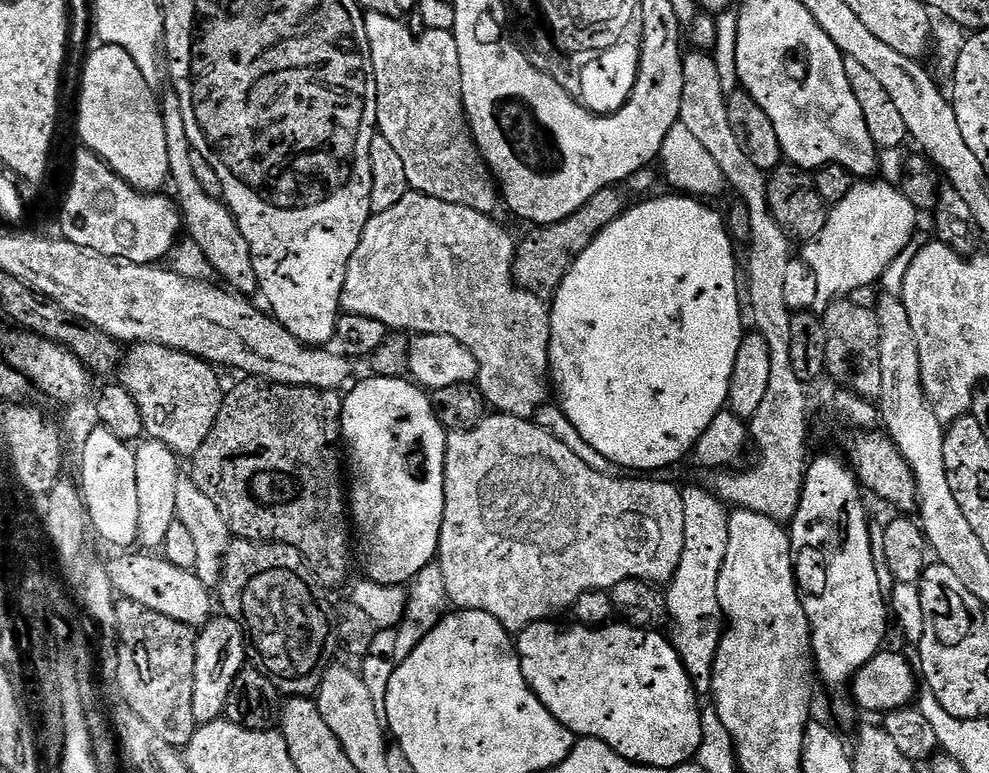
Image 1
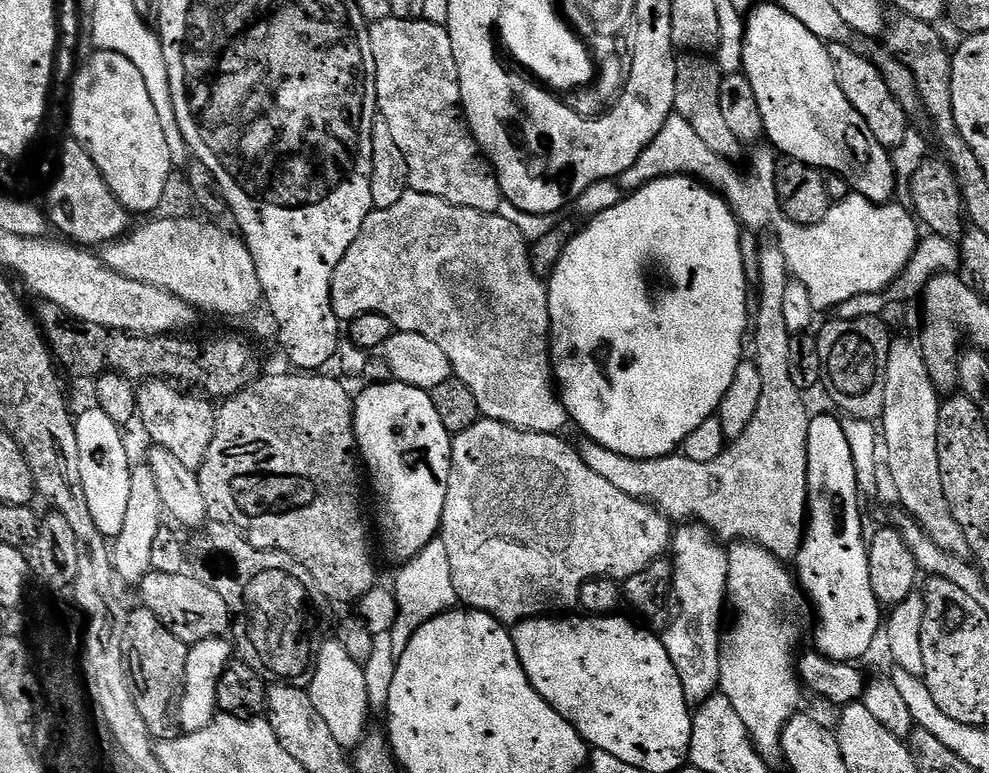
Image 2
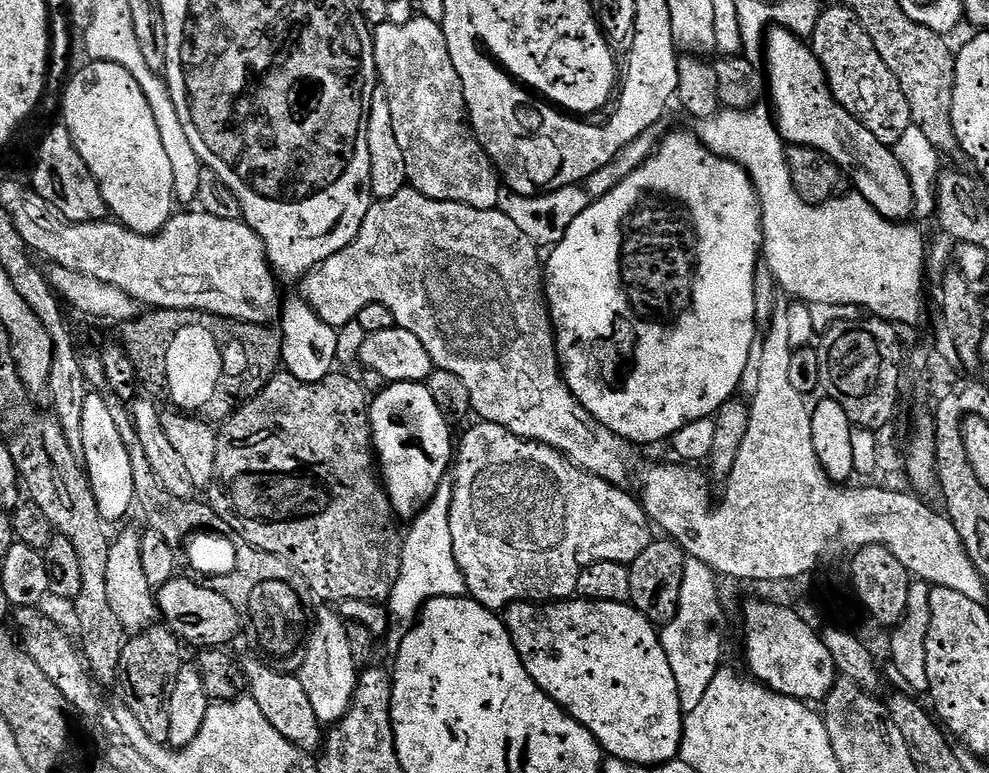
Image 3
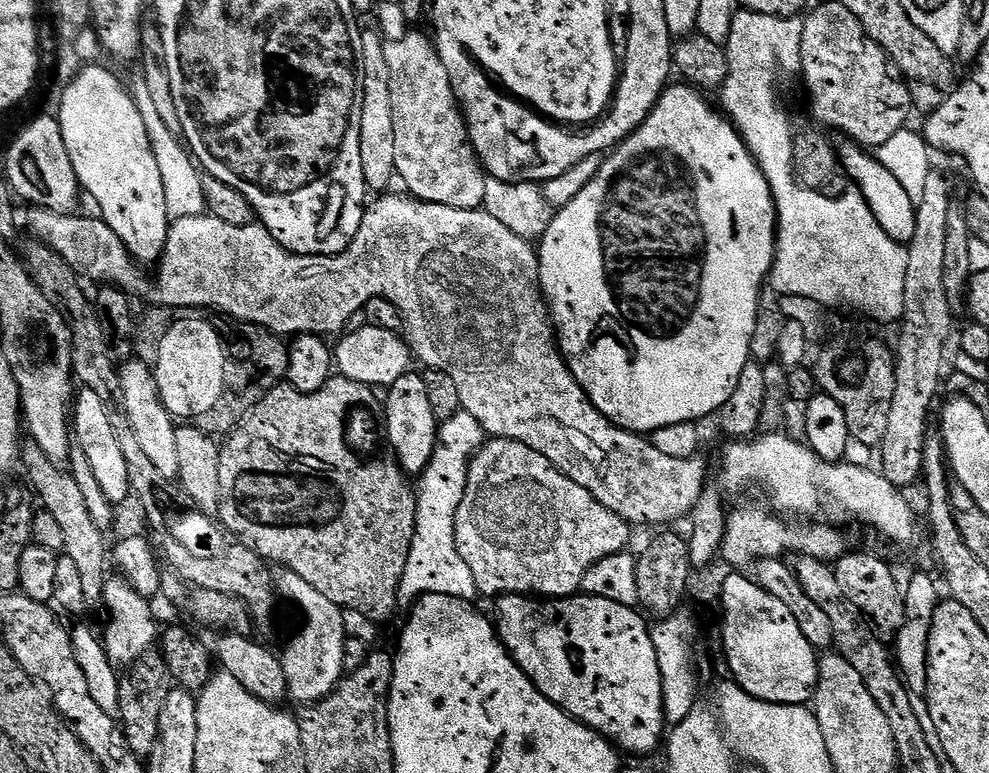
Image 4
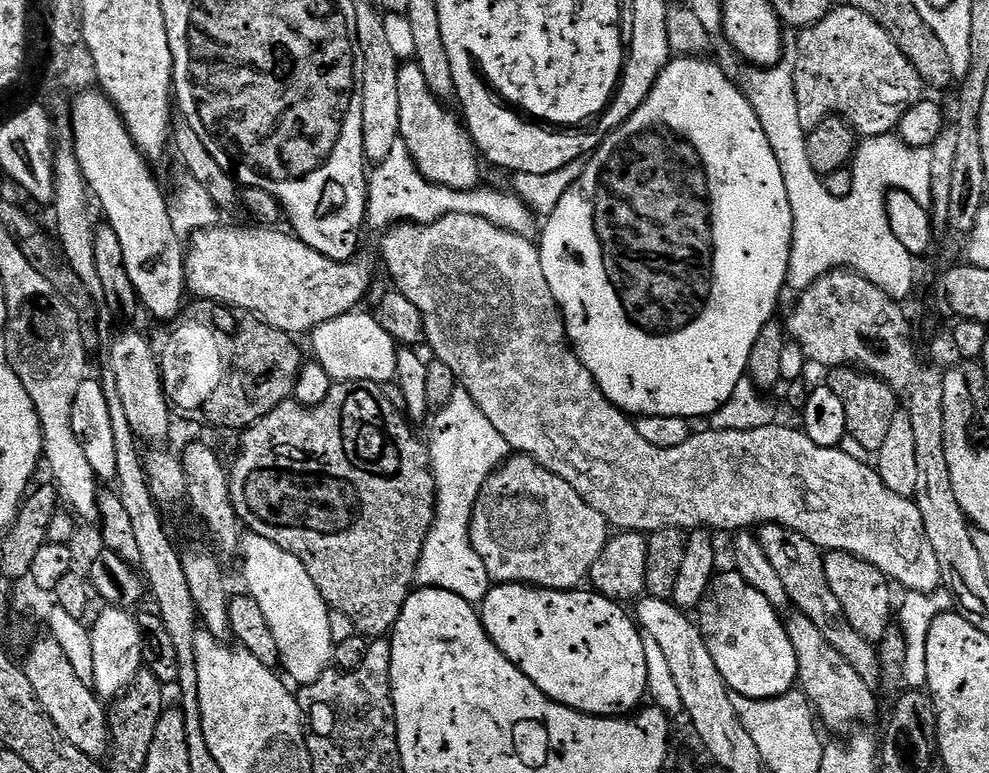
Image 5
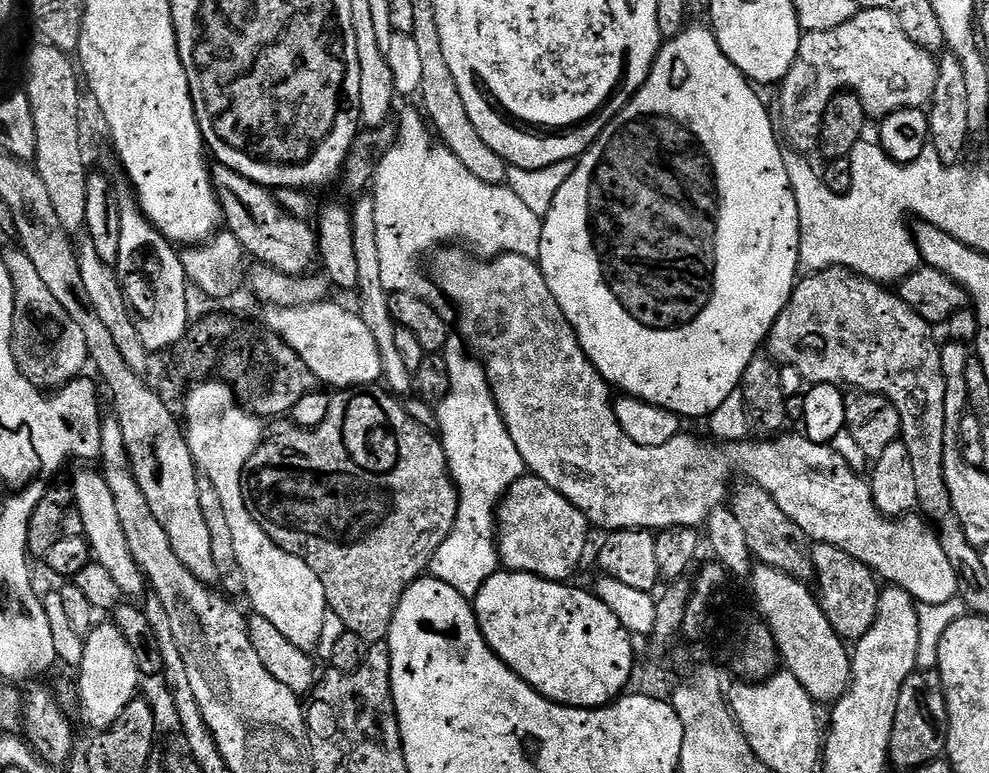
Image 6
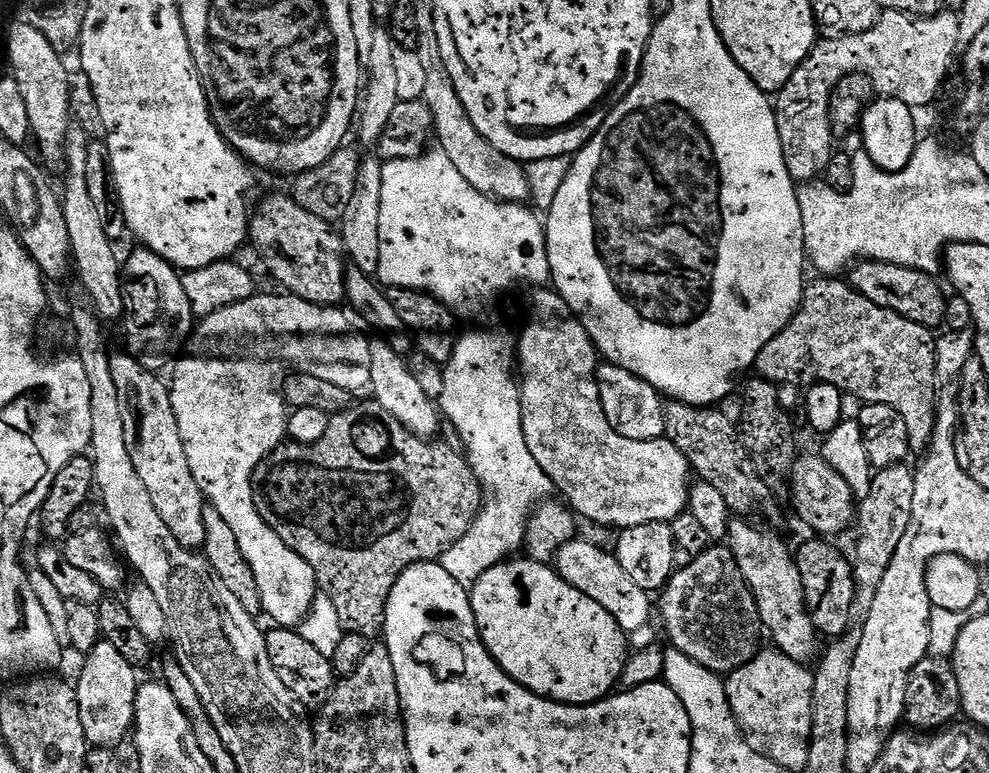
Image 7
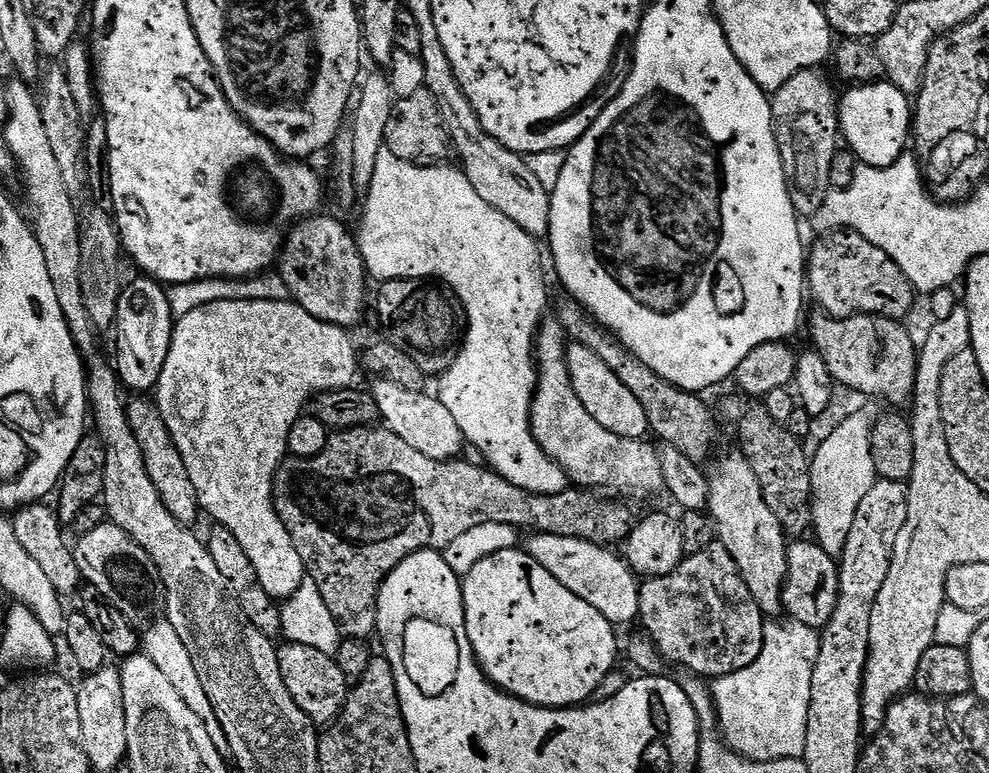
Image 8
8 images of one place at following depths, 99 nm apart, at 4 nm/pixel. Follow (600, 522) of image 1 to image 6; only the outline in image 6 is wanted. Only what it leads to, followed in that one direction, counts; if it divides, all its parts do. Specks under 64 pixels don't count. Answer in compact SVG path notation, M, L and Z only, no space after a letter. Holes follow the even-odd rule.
M531 474L518 477L496 510L500 563L509 572L525 572L543 580L568 582L588 548L588 519L554 486Z

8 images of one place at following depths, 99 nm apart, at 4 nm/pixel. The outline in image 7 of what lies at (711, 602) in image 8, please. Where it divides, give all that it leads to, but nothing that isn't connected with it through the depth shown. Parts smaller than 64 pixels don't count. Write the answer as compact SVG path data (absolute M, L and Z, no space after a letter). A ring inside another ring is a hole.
M709 546L705 552L685 568L677 568L668 585L659 593L660 620L664 623L664 632L668 635L668 644L677 648L686 658L694 658L698 666L706 666L706 670L717 674L731 674L742 666L746 666L761 651L760 636L762 625L758 614L758 602L754 602L754 594L742 578L742 570L738 570L738 562L732 549L727 546Z

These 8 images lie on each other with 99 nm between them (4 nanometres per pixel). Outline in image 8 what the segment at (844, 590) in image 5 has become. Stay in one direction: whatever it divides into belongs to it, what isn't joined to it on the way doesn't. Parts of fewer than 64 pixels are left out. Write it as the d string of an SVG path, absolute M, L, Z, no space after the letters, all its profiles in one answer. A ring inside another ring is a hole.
M796 538L788 545L788 569L784 579L782 608L791 619L823 630L834 618L840 593L840 566L837 557L826 554L822 546L812 538Z

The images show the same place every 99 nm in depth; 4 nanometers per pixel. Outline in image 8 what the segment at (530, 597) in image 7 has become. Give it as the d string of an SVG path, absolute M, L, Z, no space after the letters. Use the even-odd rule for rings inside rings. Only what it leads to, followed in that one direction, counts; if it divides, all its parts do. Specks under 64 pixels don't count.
M514 547L510 550L502 550L490 558L482 558L482 562L478 562L478 566L474 566L474 570L470 570L470 574L462 577L462 587L464 590L466 634L470 638L470 646L474 650L477 662L480 663L481 670L487 674L488 679L496 687L507 692L508 695L517 696L519 700L525 700L527 704L536 704L540 708L575 708L591 701L594 690L598 689L602 680L617 667L617 629L614 625L606 618L602 618L602 614L598 614L598 610L594 610L594 606L590 606L590 602L582 602L582 598L578 598L578 594L570 594L570 590L566 590L566 586L562 586L562 582L558 582L558 578L554 578L554 574L550 574L550 570L538 566L538 562L534 562L534 558L530 558L527 550Z

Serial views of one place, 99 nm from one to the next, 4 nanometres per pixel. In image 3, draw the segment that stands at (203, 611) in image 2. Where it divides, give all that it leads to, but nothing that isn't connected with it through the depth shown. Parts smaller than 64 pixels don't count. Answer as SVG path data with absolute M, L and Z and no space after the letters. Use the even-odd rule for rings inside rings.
M173 578L158 588L155 593L159 615L163 623L185 645L197 644L197 649L224 648L237 635L241 635L240 615L222 594L208 588L207 583L195 584L192 580Z

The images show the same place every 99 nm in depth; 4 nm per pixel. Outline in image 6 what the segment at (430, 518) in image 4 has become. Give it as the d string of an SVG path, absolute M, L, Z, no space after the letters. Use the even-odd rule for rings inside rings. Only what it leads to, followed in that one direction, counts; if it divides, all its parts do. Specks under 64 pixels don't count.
M449 347L444 356L446 366L450 370L450 390L444 401L435 409L436 420L440 423L440 445L444 448L452 481L455 482L460 495L458 518L446 542L438 546L430 565L430 574L435 580L446 582L446 586L454 586L458 594L474 598L482 590L484 583L501 567L496 510L500 506L501 498L508 493L510 485L518 477L525 475L526 469L522 454L518 454L518 446L514 446L514 438L510 438L510 430L506 430L506 422L496 405L483 363L463 347L460 348Z

